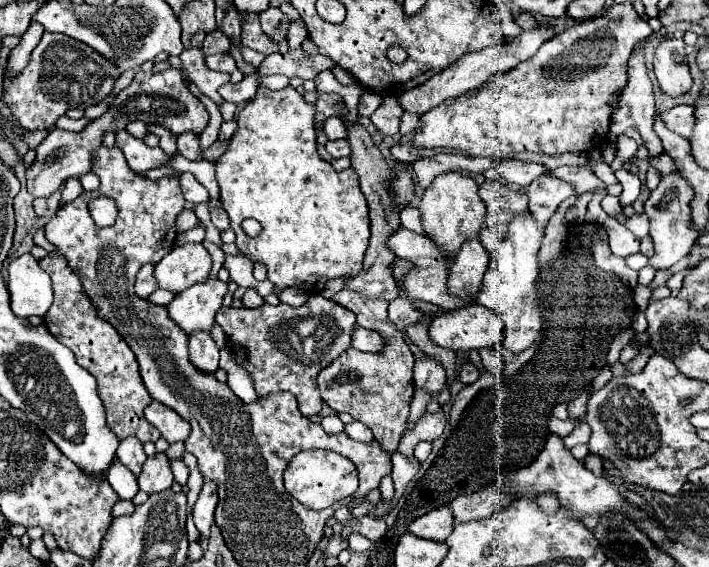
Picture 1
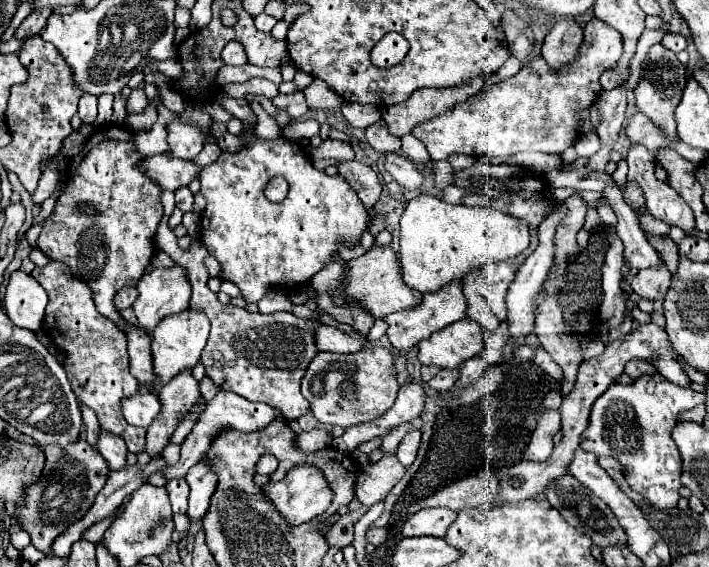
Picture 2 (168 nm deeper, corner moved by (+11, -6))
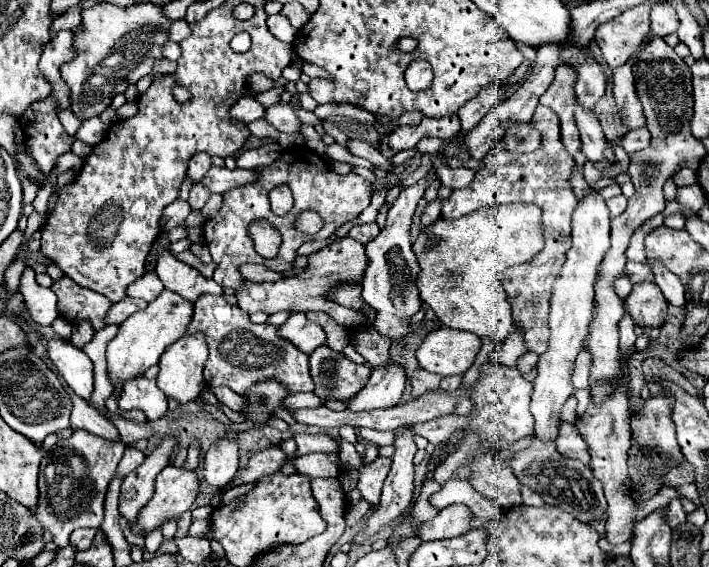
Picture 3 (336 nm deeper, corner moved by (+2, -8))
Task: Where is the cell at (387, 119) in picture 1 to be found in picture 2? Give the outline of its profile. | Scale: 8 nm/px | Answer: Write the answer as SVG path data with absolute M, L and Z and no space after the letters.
M380 119L378 123L366 127L364 133L366 133L368 143L376 151L380 151L380 153L396 153L396 151L400 151L400 139L394 137L394 135L390 135L388 125L386 125L384 119Z

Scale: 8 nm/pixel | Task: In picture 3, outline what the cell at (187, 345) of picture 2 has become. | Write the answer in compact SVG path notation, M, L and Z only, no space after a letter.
M183 335L173 343L159 361L161 371L157 375L157 387L165 397L171 397L181 405L195 401L205 387L203 365L207 355L205 335Z

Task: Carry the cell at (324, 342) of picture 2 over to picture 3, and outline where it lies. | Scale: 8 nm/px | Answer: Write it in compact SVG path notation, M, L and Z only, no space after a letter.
M293 313L285 323L277 327L277 335L291 341L307 355L325 343L325 333L321 333L321 327L309 321L305 313Z

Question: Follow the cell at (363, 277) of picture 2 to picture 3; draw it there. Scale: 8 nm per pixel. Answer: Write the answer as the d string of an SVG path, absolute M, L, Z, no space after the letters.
M343 237L343 239L335 239L331 241L327 247L319 249L317 253L311 253L307 257L307 267L305 271L293 275L293 277L285 277L279 281L263 281L263 283L253 283L243 279L239 289L235 291L237 297L237 307L243 313L257 313L263 311L267 315L277 313L277 311L289 311L289 313L307 313L307 311L321 311L327 313L329 317L333 317L339 325L343 327L359 327L365 323L371 323L375 313L371 307L365 309L365 313L357 313L349 307L341 307L329 299L325 299L325 293L335 285L335 283L343 283L343 281L361 281L363 273L365 273L365 265L367 265L367 257L365 257L365 247L351 239L351 237Z

